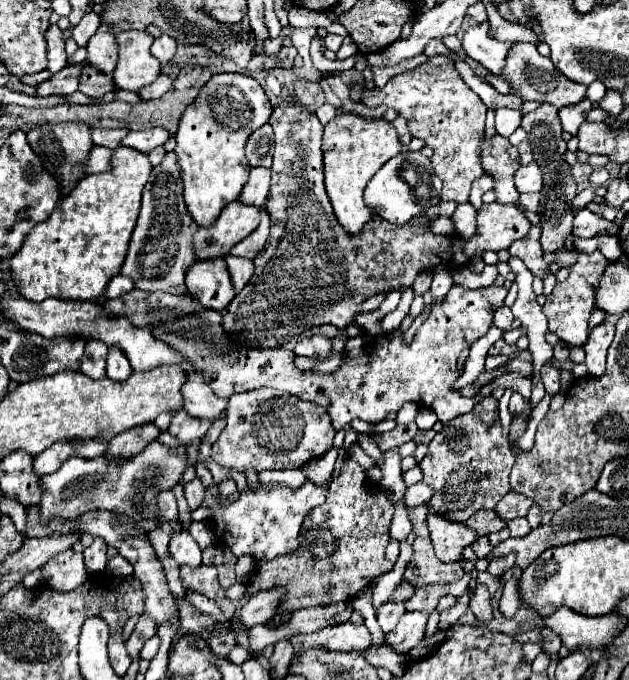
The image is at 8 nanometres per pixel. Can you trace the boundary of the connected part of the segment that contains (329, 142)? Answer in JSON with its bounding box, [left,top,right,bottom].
[322,113,402,235]

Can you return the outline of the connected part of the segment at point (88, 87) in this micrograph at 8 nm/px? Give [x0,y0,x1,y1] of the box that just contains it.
[78,65,114,97]

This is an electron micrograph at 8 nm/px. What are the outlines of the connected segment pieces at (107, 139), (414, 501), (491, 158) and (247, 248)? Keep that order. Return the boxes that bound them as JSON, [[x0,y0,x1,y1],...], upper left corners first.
[[92,129,130,149],[404,483,432,507],[482,135,520,203],[230,209,270,259]]

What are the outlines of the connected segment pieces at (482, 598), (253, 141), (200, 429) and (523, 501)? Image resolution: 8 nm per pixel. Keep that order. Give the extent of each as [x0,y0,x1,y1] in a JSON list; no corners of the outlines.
[[470,583,492,621],[246,123,274,169],[168,411,210,445],[496,491,532,519]]

